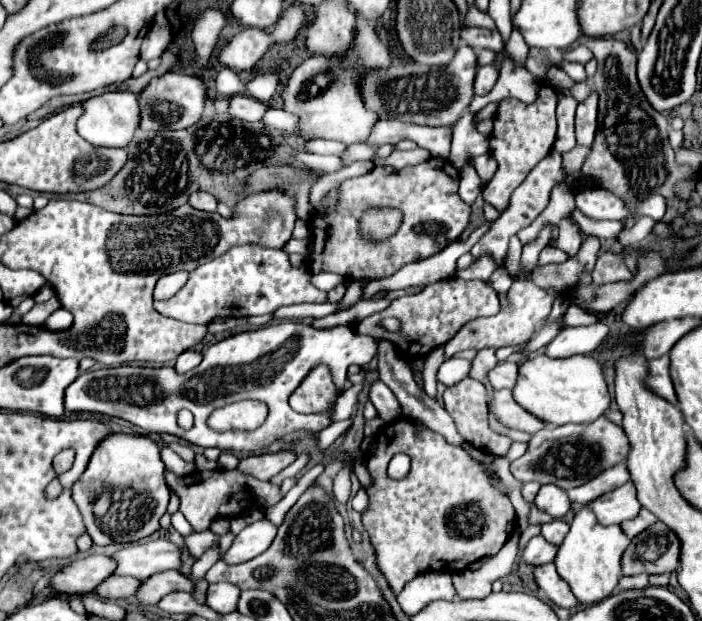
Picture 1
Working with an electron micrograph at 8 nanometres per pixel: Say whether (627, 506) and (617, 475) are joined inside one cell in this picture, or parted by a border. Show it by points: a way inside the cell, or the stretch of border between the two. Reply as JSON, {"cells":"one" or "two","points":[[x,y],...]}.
{"cells":"two","points":[[584,505],[596,500],[599,496],[605,495],[605,492],[613,491],[615,488],[631,481]]}

